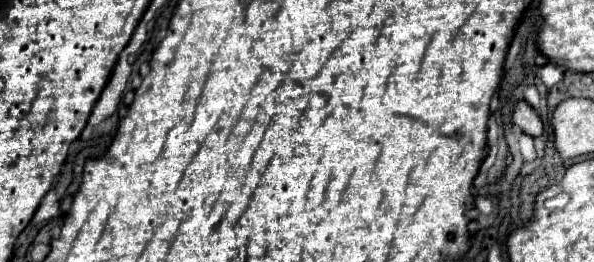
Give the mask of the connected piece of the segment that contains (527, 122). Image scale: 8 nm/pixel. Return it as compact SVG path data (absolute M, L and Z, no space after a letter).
M521 100L513 106L513 124L517 124L525 134L529 134L533 138L543 132L541 118L537 116L537 112L525 100Z

